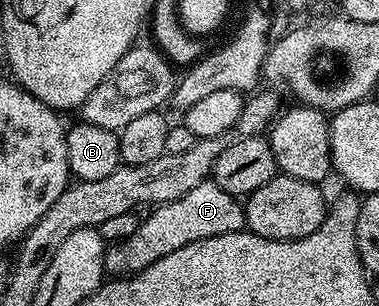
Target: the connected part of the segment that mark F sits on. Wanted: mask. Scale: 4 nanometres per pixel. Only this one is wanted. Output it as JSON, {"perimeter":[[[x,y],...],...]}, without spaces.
{"perimeter":[[[211,178],[203,180],[198,186],[194,186],[194,190],[190,190],[190,194],[182,194],[182,198],[169,204],[153,207],[149,212],[152,213],[125,240],[120,240],[117,244],[109,243],[107,245],[104,253],[105,273],[116,278],[130,276],[146,270],[146,266],[158,262],[158,258],[162,258],[166,254],[174,254],[174,250],[182,250],[182,246],[190,246],[190,242],[198,242],[202,238],[214,238],[222,234],[234,234],[245,231],[246,228],[243,203],[237,197],[226,194],[226,190],[222,190],[222,186],[218,186],[216,181]]]}

